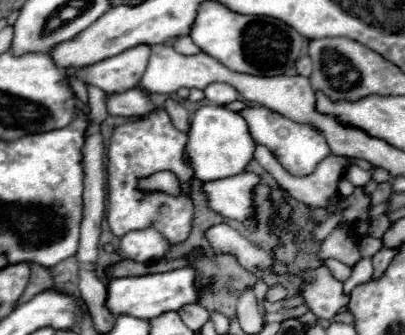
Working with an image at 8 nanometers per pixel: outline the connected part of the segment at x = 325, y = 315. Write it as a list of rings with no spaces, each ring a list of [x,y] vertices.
[[[319,267],[315,271],[305,273],[305,283],[299,285],[305,293],[305,301],[311,311],[321,319],[333,319],[341,307],[349,305],[349,293],[343,291],[343,283],[333,279],[333,275]]]

